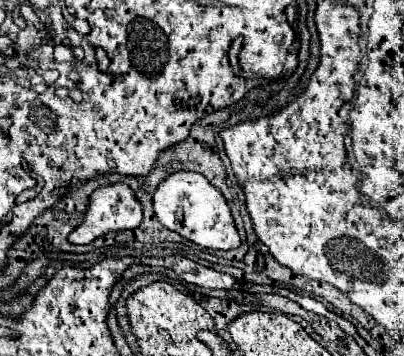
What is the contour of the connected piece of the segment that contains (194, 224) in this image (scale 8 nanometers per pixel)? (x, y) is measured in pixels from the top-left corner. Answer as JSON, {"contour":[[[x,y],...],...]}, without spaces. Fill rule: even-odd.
{"contour":[[[182,170],[168,176],[154,192],[154,212],[162,226],[178,232],[180,236],[192,240],[198,246],[214,250],[232,250],[240,246],[240,234],[234,226],[234,218],[230,214],[226,198],[198,172]]]}

